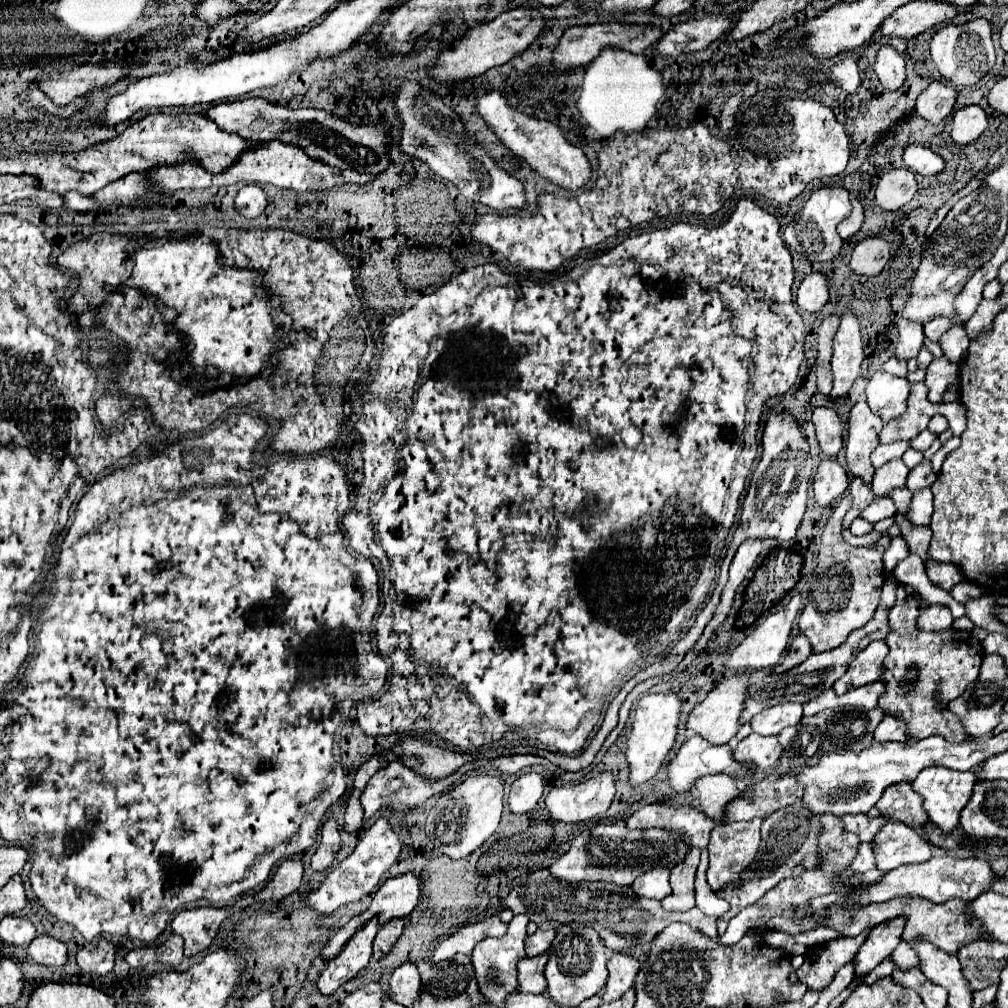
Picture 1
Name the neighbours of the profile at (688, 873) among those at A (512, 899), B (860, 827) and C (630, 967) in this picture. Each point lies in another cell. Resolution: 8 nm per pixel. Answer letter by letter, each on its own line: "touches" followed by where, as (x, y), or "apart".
A: touches (674, 910)
B: apart
C: apart

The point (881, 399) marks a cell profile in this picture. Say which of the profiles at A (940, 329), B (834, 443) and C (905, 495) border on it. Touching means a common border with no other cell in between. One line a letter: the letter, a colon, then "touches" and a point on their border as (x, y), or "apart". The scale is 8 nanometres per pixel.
A: apart
B: apart
C: apart

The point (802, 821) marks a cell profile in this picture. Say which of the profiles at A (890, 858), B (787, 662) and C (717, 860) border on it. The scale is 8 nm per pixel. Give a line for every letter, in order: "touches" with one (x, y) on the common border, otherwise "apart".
A: apart
B: apart
C: touches (759, 845)

